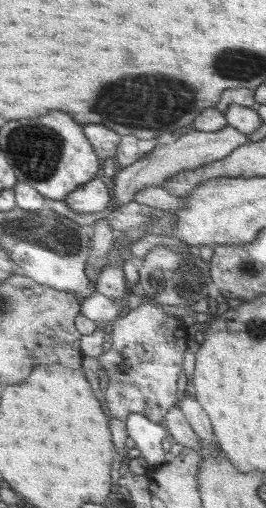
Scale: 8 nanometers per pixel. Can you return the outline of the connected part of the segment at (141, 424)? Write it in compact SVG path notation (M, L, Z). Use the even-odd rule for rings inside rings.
M143 414L128 415L125 420L127 435L134 440L142 458L148 464L148 470L156 469L165 463L162 440L170 439L164 423L155 423Z

